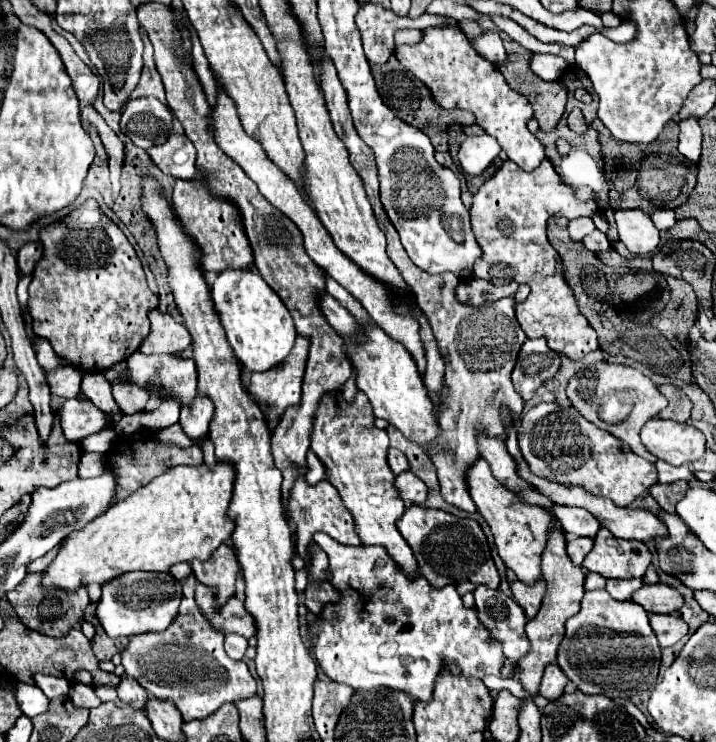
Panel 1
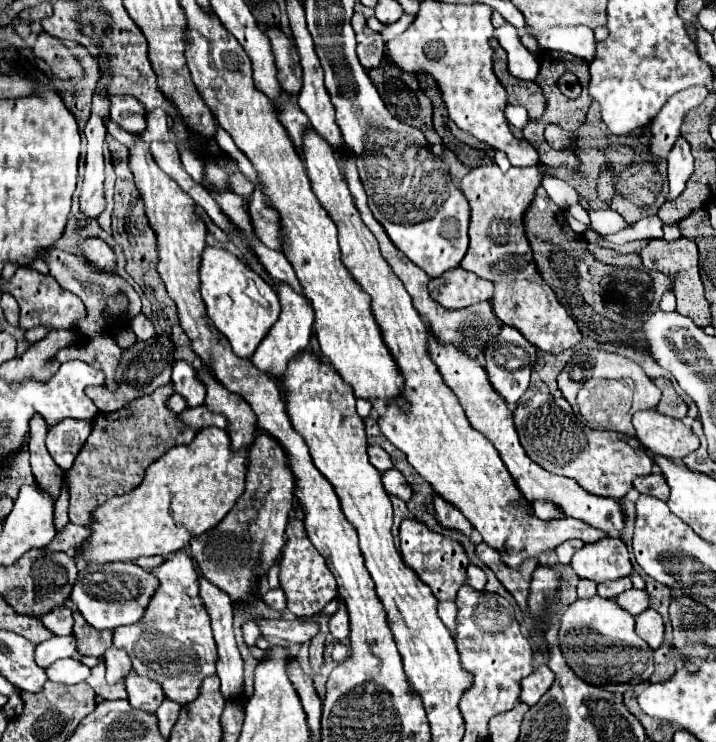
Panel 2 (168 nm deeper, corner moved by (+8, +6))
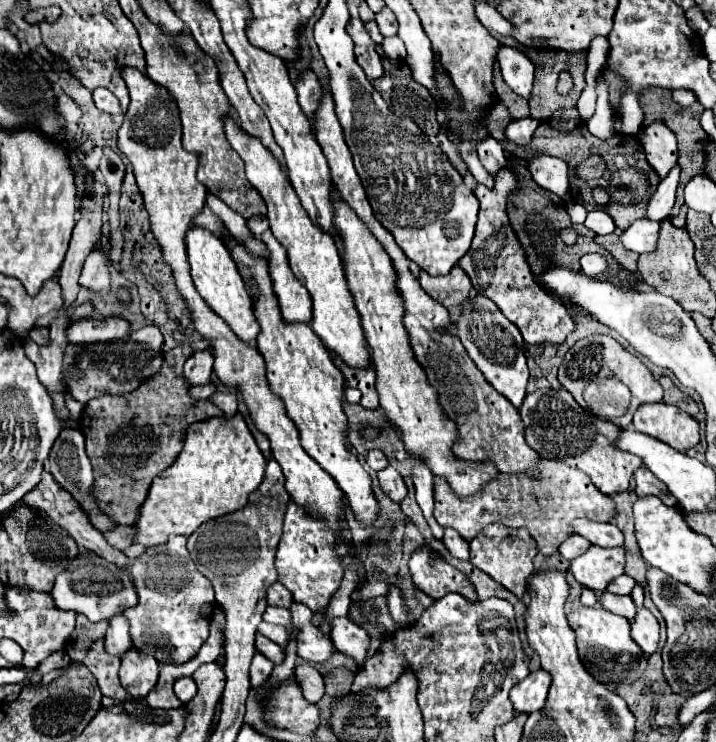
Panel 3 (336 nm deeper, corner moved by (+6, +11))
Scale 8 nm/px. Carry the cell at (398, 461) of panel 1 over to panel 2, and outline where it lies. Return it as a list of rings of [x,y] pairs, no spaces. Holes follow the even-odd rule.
[[[373,445],[373,447],[369,447],[367,449],[367,453],[369,453],[369,461],[371,461],[371,465],[377,469],[377,471],[387,471],[387,469],[391,469],[393,467],[393,463],[391,463],[391,457],[381,449],[381,447],[377,447],[377,445]]]

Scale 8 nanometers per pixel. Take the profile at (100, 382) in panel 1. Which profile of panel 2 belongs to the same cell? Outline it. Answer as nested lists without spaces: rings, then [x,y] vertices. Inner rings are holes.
[[[151,337],[147,341],[135,341],[129,349],[121,353],[121,361],[115,371],[117,389],[109,391],[107,387],[87,387],[85,395],[99,407],[101,413],[111,413],[115,409],[121,409],[129,401],[153,393],[157,387],[167,385],[173,369],[173,343],[167,337]]]

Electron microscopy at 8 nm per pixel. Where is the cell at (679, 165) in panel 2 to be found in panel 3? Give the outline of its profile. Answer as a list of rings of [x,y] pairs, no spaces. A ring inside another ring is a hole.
[[[675,164],[671,168],[671,172],[659,182],[657,190],[653,192],[653,196],[649,198],[649,204],[647,204],[647,218],[651,220],[665,220],[675,204],[675,190],[677,190],[677,184],[679,184],[679,174],[681,174],[681,168],[679,164]]]

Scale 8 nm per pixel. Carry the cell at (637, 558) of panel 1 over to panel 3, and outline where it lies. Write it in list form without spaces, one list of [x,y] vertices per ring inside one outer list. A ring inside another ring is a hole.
[[[589,546],[585,554],[571,560],[571,572],[575,580],[595,592],[603,592],[611,580],[625,570],[625,548],[601,548]]]

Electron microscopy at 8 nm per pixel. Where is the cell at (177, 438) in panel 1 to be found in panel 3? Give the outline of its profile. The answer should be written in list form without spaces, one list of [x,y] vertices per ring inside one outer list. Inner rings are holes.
[[[215,392],[209,400],[223,410],[223,418],[233,418],[237,414],[237,398],[235,398],[235,394],[231,394],[231,392],[225,392],[225,394]]]

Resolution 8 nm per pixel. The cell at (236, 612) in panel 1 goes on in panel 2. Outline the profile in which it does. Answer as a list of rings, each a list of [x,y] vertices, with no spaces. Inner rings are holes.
[[[257,619],[257,623],[261,627],[263,637],[275,635],[275,637],[281,637],[281,639],[291,641],[291,643],[307,643],[319,631],[319,625],[317,623],[299,621],[299,619],[293,619],[293,621]]]

